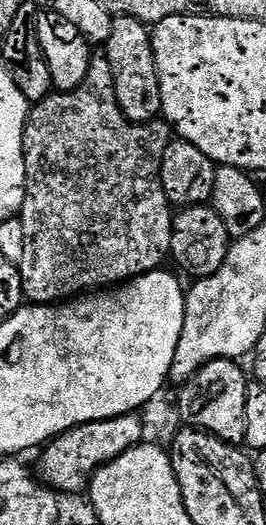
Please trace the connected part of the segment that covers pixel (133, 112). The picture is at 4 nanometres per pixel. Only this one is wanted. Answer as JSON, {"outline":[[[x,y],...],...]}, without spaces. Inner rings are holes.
{"outline":[[[115,16],[114,30],[104,44],[104,56],[114,72],[115,94],[118,107],[134,123],[144,125],[161,116],[161,85],[158,83],[157,63],[154,59],[151,30],[132,16]]]}

